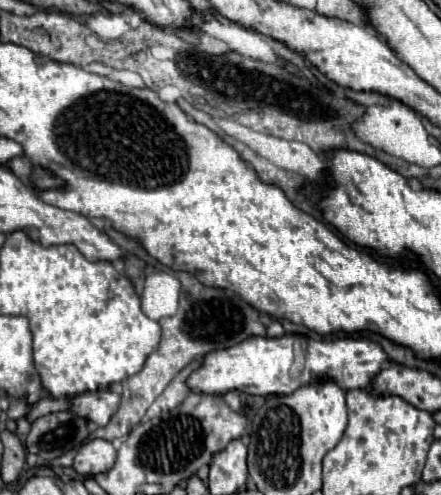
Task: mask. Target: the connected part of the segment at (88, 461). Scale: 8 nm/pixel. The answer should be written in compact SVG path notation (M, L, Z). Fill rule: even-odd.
M90 440L86 442L76 458L74 458L74 470L80 476L96 476L114 466L116 450L108 440Z

